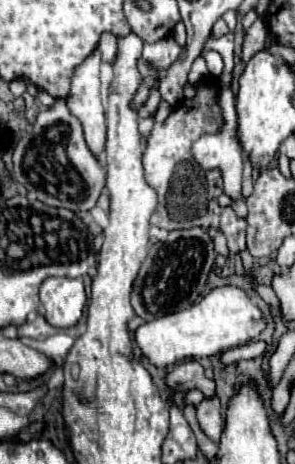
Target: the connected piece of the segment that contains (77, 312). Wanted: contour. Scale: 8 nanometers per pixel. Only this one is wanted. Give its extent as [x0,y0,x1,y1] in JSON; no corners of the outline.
[40,277,86,327]

